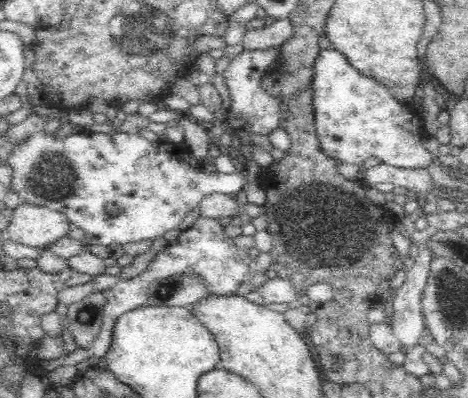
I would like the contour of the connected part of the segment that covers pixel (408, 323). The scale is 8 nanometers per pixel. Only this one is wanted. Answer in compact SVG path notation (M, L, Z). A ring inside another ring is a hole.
M418 244L419 255L415 264L408 270L405 282L397 288L393 300L393 316L387 319L393 334L403 350L410 350L419 344L426 326L421 315L421 293L427 282L432 256L425 244Z

